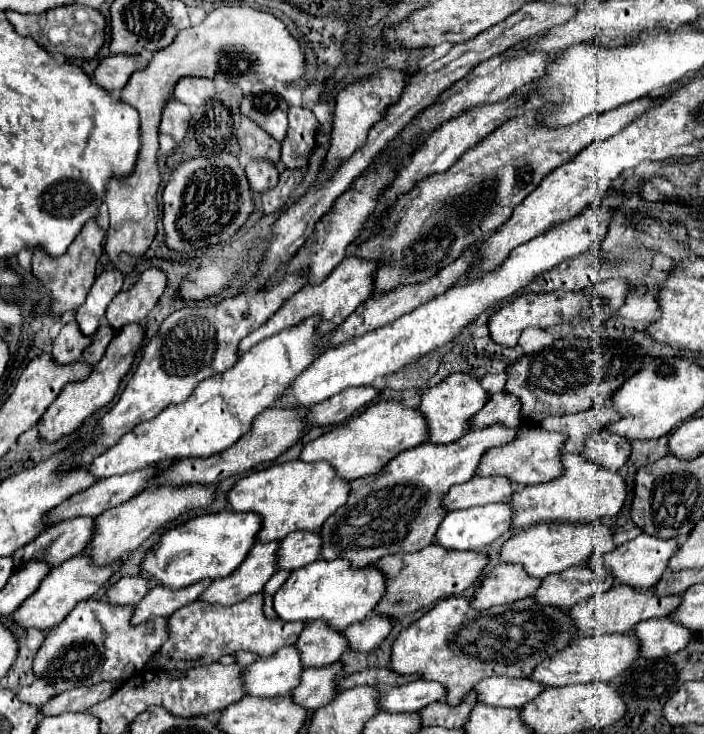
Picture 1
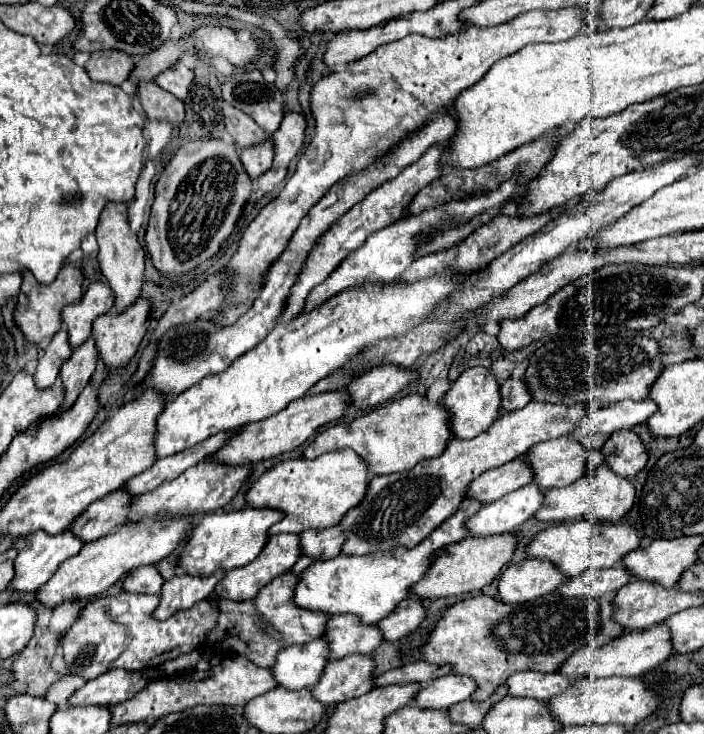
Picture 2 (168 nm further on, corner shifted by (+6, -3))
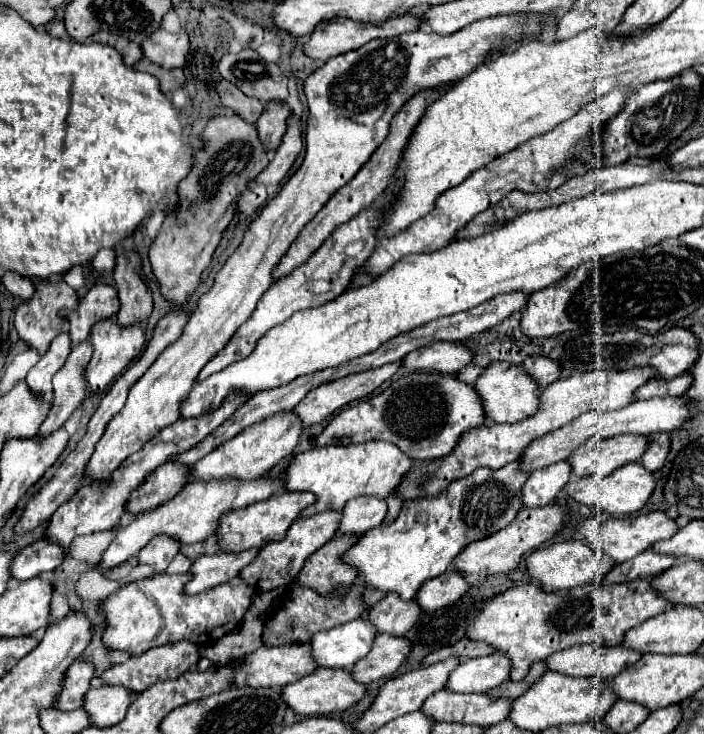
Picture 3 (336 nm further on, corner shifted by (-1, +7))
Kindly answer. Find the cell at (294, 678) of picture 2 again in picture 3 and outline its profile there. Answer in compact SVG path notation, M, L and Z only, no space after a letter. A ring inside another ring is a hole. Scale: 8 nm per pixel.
M353 619L345 625L321 631L313 637L313 659L319 667L351 669L363 659L377 637L377 629L367 619Z

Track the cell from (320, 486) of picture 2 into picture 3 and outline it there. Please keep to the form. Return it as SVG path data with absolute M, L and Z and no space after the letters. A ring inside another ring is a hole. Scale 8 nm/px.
M367 441L359 445L331 445L317 447L295 455L285 473L285 487L289 491L311 491L317 495L317 503L307 507L301 517L311 517L327 509L343 509L343 505L361 495L389 497L397 491L403 477L413 467L413 461L389 441Z

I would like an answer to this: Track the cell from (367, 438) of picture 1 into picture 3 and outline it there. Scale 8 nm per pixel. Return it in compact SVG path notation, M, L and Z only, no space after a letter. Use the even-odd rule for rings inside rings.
M413 371L395 379L383 393L335 415L317 437L317 445L349 445L383 439L395 443L411 459L429 461L449 455L465 431L485 423L483 403L473 385L459 381L455 375Z

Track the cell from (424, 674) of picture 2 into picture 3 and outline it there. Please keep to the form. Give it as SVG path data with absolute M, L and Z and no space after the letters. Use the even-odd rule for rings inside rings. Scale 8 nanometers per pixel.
M461 639L457 641L455 645L449 645L449 647L443 647L435 653L431 653L423 665L431 665L431 663L437 663L437 661L443 661L447 657L463 657L463 659L469 659L469 657L479 657L479 655L489 655L489 653L495 653L495 649L491 649L491 645L483 643L483 641L471 641L471 639Z

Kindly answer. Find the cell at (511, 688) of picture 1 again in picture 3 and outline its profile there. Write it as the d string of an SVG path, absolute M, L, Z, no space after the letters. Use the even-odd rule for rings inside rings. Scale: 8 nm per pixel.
M575 645L565 651L553 653L547 657L547 665L551 671L559 671L565 675L577 677L605 677L611 679L619 675L623 669L631 667L639 661L643 653L627 649L625 645L601 647L601 645Z

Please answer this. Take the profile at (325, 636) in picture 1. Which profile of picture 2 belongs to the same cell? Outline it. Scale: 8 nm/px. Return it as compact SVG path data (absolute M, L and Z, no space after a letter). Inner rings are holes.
M332 615L324 631L324 641L330 649L330 659L348 655L368 655L382 643L382 635L374 625L364 625L354 615Z

